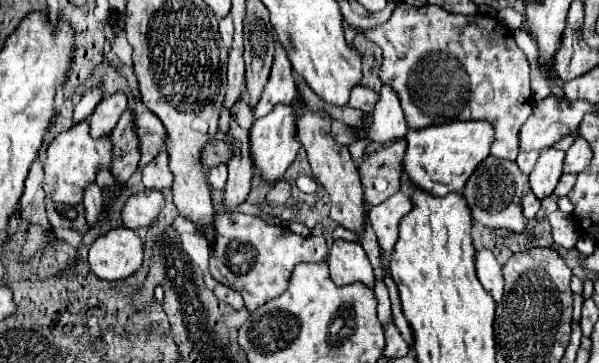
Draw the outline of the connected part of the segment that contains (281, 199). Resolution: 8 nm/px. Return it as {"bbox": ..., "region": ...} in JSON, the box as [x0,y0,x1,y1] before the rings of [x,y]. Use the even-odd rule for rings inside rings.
{"bbox":[267,182,291,206],"region":[[[277,182],[275,188],[269,192],[267,200],[269,200],[273,206],[277,206],[277,204],[285,204],[287,198],[289,198],[289,194],[291,194],[291,186],[289,186],[287,182]]]}

